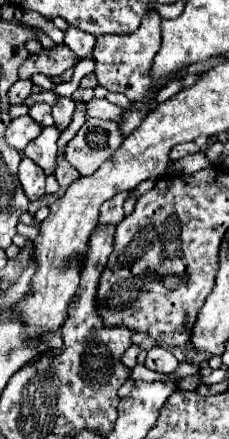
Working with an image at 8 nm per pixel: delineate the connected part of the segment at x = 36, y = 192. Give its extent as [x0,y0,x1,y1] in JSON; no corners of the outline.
[18,156,46,200]

